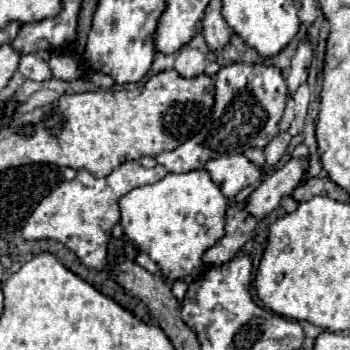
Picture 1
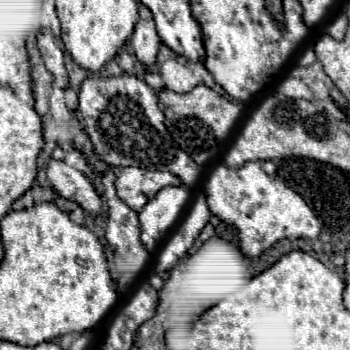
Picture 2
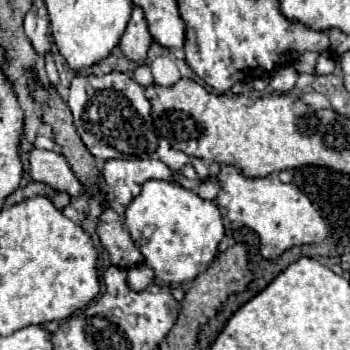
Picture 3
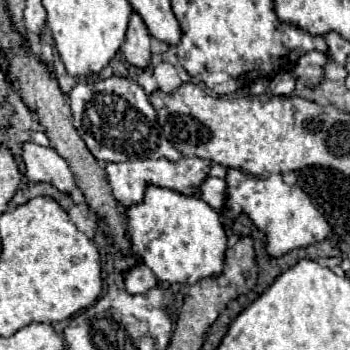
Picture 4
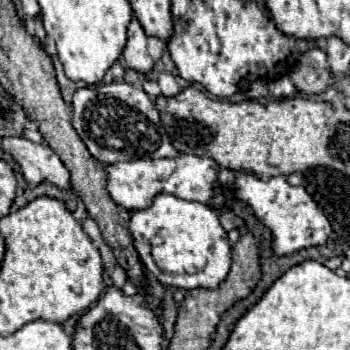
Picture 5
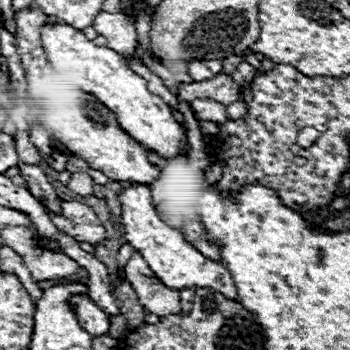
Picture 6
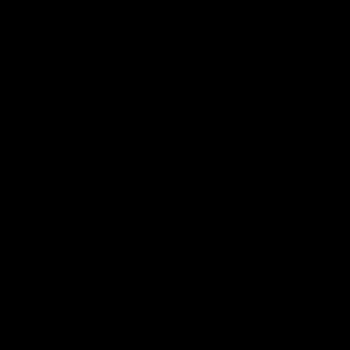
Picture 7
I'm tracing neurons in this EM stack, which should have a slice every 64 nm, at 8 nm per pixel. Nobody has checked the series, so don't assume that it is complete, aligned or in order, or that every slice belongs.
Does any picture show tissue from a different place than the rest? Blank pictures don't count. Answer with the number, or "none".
6

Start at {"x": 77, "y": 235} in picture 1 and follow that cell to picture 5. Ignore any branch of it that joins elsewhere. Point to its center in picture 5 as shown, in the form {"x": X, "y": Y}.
{"x": 296, "y": 222}

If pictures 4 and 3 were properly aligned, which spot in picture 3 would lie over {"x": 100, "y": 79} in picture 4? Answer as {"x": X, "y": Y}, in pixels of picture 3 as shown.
{"x": 100, "y": 79}

